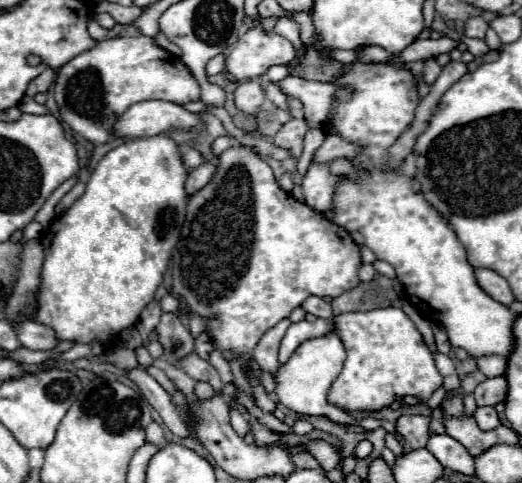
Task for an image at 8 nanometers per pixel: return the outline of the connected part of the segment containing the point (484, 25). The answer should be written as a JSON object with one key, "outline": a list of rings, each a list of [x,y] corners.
{"outline":[[[470,16],[464,24],[464,34],[468,38],[484,38],[488,30],[488,22],[482,16]]]}

